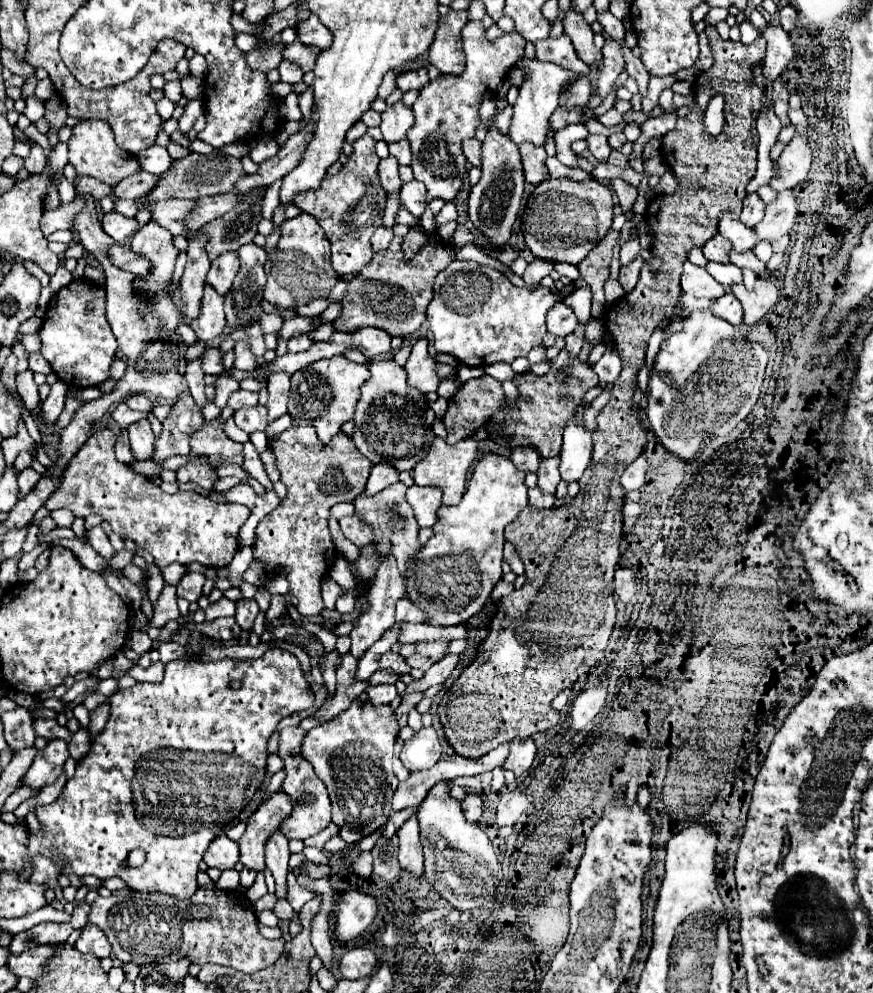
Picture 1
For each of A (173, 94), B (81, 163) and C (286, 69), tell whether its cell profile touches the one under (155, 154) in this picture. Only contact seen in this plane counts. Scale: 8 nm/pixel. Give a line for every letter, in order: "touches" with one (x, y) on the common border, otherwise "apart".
A: apart
B: touches (137, 161)
C: apart

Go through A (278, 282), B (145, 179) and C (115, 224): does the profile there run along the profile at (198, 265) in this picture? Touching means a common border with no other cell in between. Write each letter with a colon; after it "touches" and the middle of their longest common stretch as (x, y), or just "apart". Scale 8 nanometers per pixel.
A: apart
B: apart
C: apart

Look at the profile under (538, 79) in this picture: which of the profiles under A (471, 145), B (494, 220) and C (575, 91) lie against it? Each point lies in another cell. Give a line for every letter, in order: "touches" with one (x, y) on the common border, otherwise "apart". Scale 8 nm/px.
A: apart
B: touches (512, 138)
C: touches (565, 87)

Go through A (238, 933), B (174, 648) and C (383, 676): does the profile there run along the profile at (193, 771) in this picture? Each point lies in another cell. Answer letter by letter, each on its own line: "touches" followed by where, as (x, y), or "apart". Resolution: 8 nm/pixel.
A: touches (165, 894)
B: touches (175, 659)
C: apart

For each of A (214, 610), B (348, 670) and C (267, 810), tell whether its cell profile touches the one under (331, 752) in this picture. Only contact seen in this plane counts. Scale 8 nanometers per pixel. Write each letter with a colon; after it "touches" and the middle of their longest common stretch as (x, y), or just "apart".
A: apart
B: touches (335, 715)
C: apart

